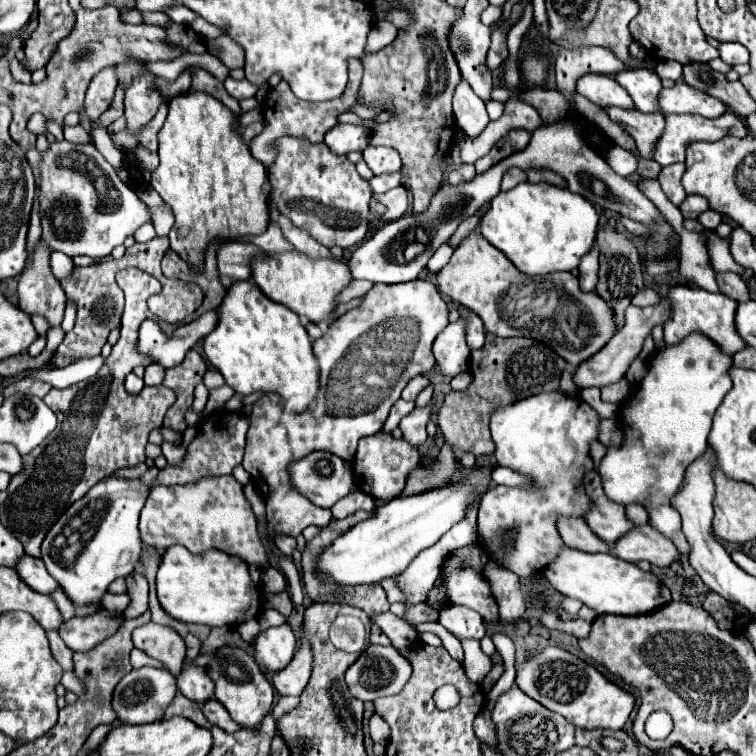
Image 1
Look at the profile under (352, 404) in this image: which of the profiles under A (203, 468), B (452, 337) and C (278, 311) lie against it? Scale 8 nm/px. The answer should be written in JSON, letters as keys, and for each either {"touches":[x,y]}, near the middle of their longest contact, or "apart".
{"A":{"touches":[245,440]},"B":{"touches":[433,344]},"C":{"touches":[316,391]}}

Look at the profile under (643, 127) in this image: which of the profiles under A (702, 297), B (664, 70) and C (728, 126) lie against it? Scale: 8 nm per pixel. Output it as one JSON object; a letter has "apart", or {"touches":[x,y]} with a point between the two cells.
{"A":"apart","B":"apart","C":{"touches":[658,137]}}

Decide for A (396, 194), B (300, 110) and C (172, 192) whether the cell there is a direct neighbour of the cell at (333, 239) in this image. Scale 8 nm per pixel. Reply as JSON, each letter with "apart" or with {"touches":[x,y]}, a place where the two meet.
{"A":{"touches":[369,208]},"B":{"touches":[292,136]},"C":{"touches":[267,196]}}

